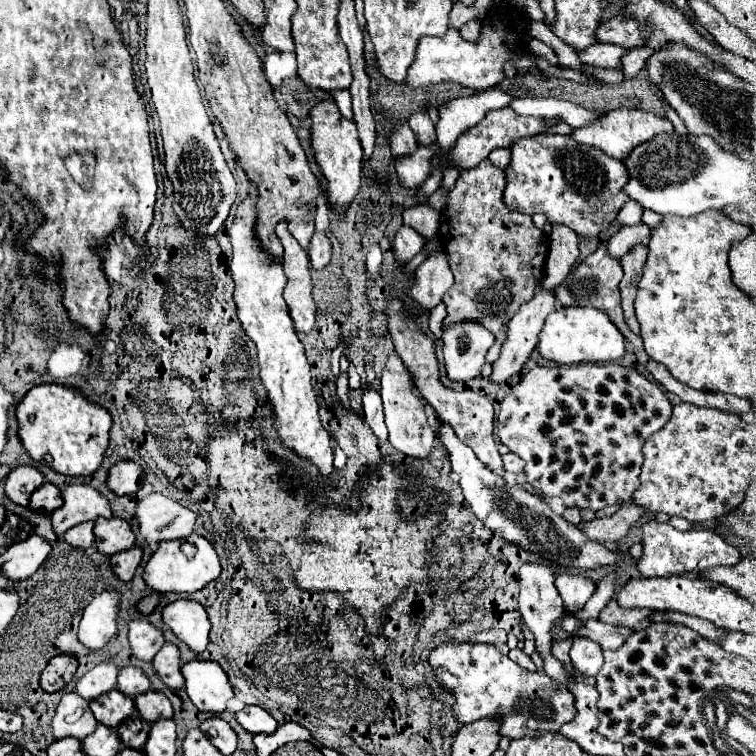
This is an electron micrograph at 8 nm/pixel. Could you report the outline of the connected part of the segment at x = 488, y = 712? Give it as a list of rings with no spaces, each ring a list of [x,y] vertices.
[[[440,644],[430,652],[428,656],[430,666],[436,672],[436,680],[454,692],[454,714],[460,724],[474,722],[484,716],[500,716],[502,718],[502,728],[500,734],[508,738],[522,738],[524,734],[538,734],[538,730],[560,730],[562,724],[570,722],[576,716],[576,702],[572,692],[562,686],[560,682],[554,682],[544,670],[540,672],[530,672],[516,662],[512,662],[508,656],[504,656],[496,646],[488,644]]]

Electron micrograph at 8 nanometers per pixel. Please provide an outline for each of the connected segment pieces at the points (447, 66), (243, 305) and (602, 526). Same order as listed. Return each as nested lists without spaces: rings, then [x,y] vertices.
[[[500,4],[496,6],[482,22],[482,30],[476,42],[468,42],[462,38],[458,28],[450,28],[440,38],[422,38],[418,42],[418,54],[414,64],[408,70],[406,84],[408,86],[428,86],[438,82],[456,82],[464,88],[472,90],[490,90],[492,86],[500,84],[504,80],[504,66],[506,62],[514,62],[514,68],[518,74],[530,74],[534,68],[538,68],[532,52],[528,52],[528,18],[520,8],[514,8],[512,4]]]
[[[248,180],[246,198],[238,204],[234,222],[228,226],[228,238],[232,242],[232,278],[236,282],[234,302],[238,306],[238,318],[242,328],[252,338],[258,348],[258,362],[260,362],[260,378],[264,388],[268,390],[268,398],[274,406],[276,414],[276,430],[284,446],[296,450],[300,456],[312,460],[322,474],[332,472],[334,452],[330,446],[330,434],[322,428],[318,416],[318,394],[312,386],[310,364],[304,354],[304,344],[300,342],[294,322],[288,312],[288,304],[282,296],[286,288],[286,274],[282,268],[282,260],[272,256],[260,242],[256,234],[256,218],[258,218],[258,186]]]
[[[624,502],[614,516],[580,522],[578,528],[594,542],[618,542],[628,534],[630,526],[642,518],[642,514],[642,506],[634,506],[634,502]]]

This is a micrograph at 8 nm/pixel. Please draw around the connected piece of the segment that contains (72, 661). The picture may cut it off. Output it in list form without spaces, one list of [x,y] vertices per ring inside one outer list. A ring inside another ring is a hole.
[[[58,654],[42,670],[40,686],[46,692],[58,692],[68,684],[66,680],[72,680],[76,668],[78,668],[78,660],[72,654]]]

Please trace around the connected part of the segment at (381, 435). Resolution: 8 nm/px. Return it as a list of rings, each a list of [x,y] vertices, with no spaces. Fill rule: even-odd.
[[[374,388],[364,390],[362,406],[364,406],[364,418],[366,418],[366,422],[370,424],[372,432],[376,434],[378,442],[388,440],[386,424],[384,424],[384,418],[382,418],[382,398],[380,398],[378,390],[374,390]]]

